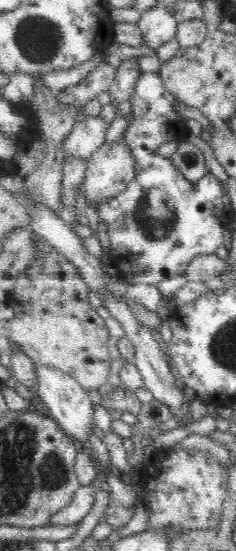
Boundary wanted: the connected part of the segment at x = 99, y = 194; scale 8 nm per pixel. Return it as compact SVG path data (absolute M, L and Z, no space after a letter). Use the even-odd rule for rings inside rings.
M124 141L100 145L87 163L83 194L92 207L119 195L135 178L136 161Z

